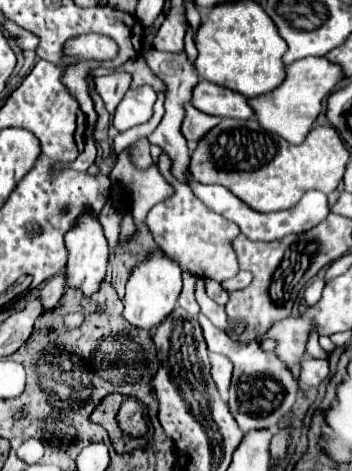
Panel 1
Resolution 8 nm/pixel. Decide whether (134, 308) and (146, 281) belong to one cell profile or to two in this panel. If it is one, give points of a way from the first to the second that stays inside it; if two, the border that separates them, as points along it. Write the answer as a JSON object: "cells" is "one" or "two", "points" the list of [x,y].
{"cells":"one","points":[[144,295]]}

